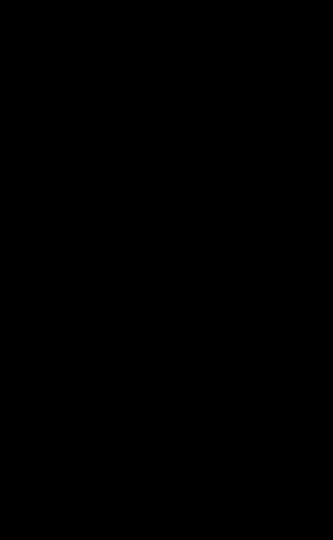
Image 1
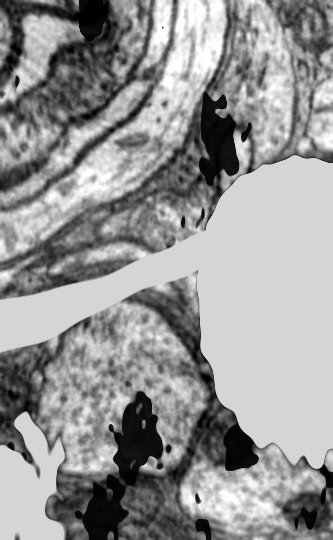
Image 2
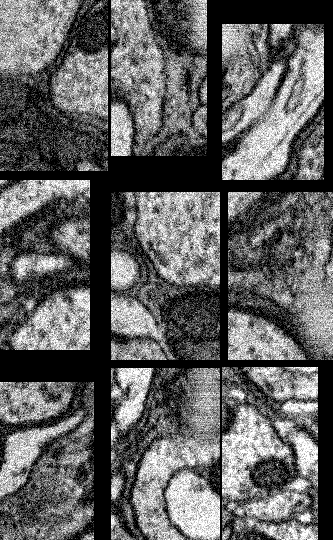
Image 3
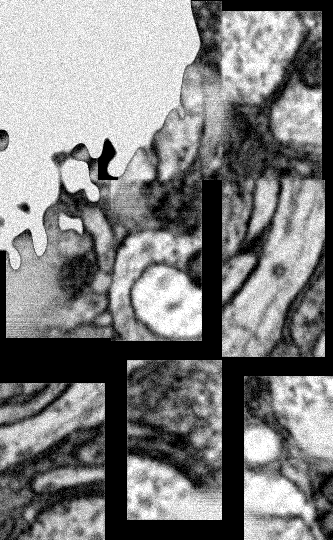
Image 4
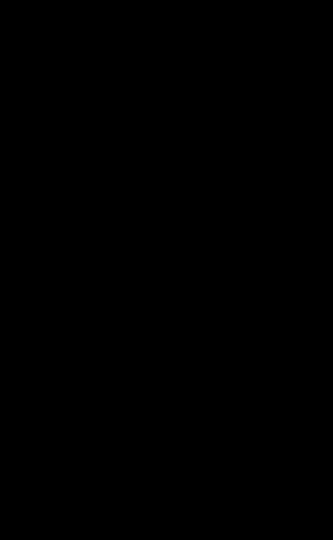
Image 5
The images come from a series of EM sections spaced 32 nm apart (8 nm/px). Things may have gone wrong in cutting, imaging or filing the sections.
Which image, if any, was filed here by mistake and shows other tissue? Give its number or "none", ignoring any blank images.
none

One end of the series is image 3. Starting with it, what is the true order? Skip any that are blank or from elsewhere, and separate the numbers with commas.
3, 4, 2

